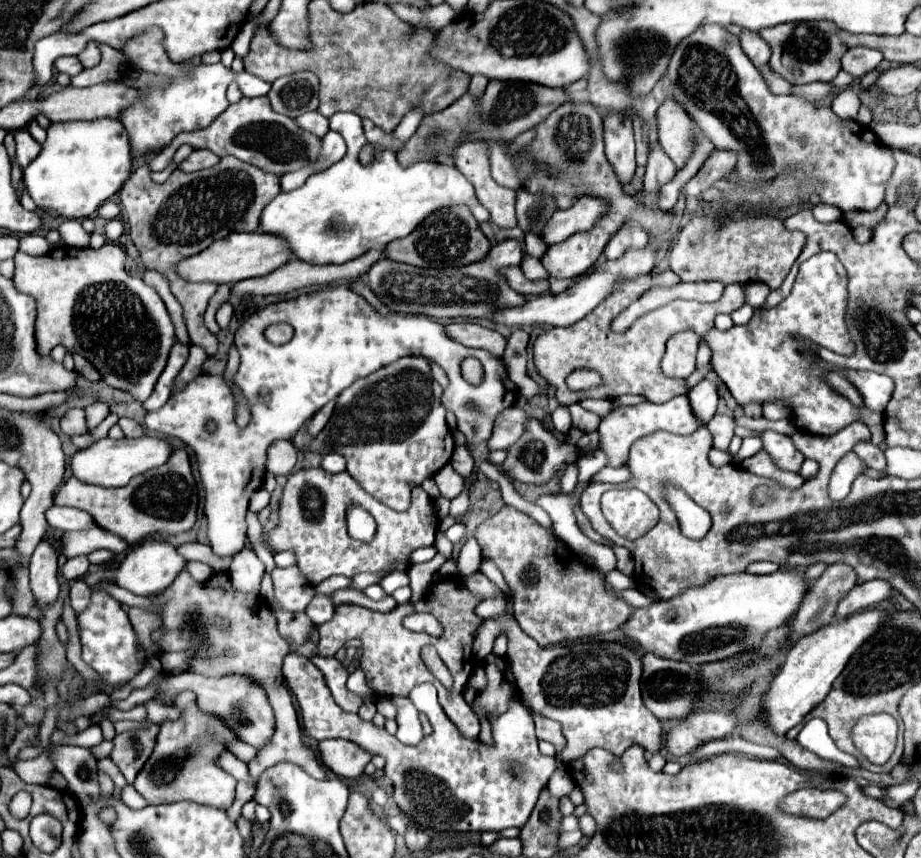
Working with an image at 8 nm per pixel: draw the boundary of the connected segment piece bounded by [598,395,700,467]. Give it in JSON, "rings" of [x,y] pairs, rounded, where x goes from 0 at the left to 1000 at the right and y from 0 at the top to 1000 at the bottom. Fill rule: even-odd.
{"rings":[[[736,460],[736,463],[732,463],[719,472],[708,470],[708,467],[699,467],[699,470],[693,470],[688,474],[671,474],[671,477],[662,479],[658,486],[654,486],[654,491],[651,491],[651,498],[649,498],[651,526],[658,528],[662,544],[675,544],[682,540],[682,526],[684,526],[686,516],[693,514],[695,509],[701,509],[701,507],[712,505],[712,502],[749,507],[758,498],[760,498],[760,493],[751,486],[745,460]]]}

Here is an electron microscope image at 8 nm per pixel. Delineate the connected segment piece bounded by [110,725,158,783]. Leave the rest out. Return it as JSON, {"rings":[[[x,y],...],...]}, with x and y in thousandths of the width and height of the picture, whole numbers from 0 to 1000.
{"rings":[[[163,845],[161,850],[137,852],[124,859],[124,873],[119,878],[119,885],[128,892],[139,913],[145,910],[150,899],[161,887],[169,868],[169,857],[172,857],[172,845]]]}

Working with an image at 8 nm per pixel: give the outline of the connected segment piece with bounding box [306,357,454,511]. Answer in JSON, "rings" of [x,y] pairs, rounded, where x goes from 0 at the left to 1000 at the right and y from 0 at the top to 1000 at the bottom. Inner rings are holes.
{"rings":[[[439,416],[374,453],[360,488],[332,523],[347,526],[347,530],[371,530],[378,537],[378,551],[404,579],[428,596],[443,596],[447,565],[469,556],[491,533],[493,509],[484,495],[478,463],[480,453],[469,439],[469,421]]]}

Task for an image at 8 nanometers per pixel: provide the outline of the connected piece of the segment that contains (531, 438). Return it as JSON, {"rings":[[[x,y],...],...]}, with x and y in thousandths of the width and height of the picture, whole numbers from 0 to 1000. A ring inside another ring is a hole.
{"rings":[[[573,488],[569,493],[569,505],[565,507],[565,512],[552,521],[549,526],[549,535],[543,542],[545,551],[552,554],[558,561],[565,563],[593,563],[610,542],[625,537],[625,521],[619,516],[608,516],[606,512],[602,512],[602,507],[597,502],[593,502],[582,488]]]}

